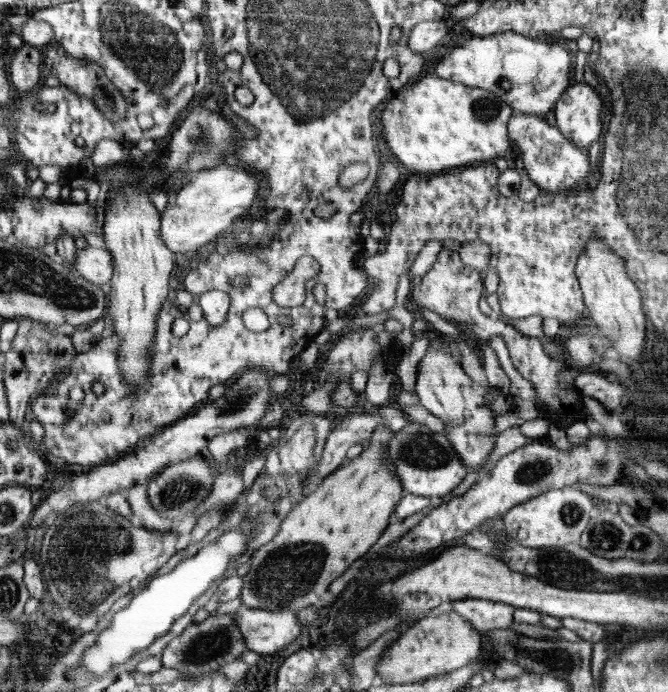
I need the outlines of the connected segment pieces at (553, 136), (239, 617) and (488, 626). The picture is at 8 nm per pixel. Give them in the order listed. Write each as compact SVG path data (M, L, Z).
M514 113L510 118L510 135L517 152L522 154L524 170L541 192L556 193L585 184L591 166L588 150L566 140L556 126L551 126L538 115Z
M242 604L233 618L237 630L246 640L246 648L258 654L274 654L294 641L300 634L298 614L292 610L260 610Z
M456 600L447 605L469 620L482 634L492 630L511 629L516 607L494 600Z

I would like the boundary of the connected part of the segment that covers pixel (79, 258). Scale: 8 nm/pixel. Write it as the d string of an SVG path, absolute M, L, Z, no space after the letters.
M102 226L98 233L88 233L85 236L86 246L74 257L76 273L94 285L102 286L111 283L114 272L114 258L110 250L106 250L102 240Z

